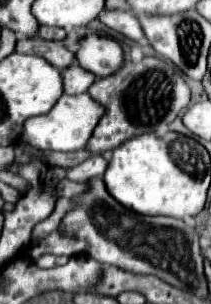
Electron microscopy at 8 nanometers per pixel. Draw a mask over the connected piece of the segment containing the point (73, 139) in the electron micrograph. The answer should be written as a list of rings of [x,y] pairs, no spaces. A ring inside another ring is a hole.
[[[81,93],[81,95],[65,95],[57,99],[55,107],[45,113],[45,115],[37,115],[37,117],[31,117],[29,121],[25,121],[25,127],[23,127],[23,135],[25,139],[43,149],[43,151],[79,151],[79,149],[85,149],[95,125],[99,123],[99,119],[103,117],[105,113],[105,107],[101,107],[97,101],[91,99],[89,93]]]

